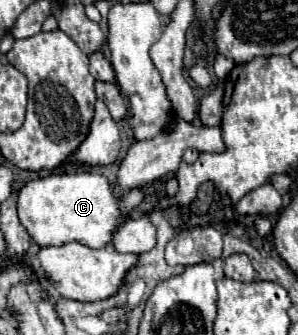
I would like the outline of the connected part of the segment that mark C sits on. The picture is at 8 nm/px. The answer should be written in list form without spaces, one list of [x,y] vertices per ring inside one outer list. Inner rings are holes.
[[[85,171],[85,173],[51,173],[47,177],[39,177],[39,179],[25,183],[19,191],[17,211],[19,211],[19,219],[21,219],[23,227],[29,231],[29,235],[33,237],[33,241],[39,247],[51,247],[51,245],[59,247],[59,245],[77,241],[91,249],[103,249],[113,241],[113,235],[117,233],[117,229],[129,219],[121,211],[121,195],[115,193],[113,183],[105,175],[89,173],[89,171]]]

